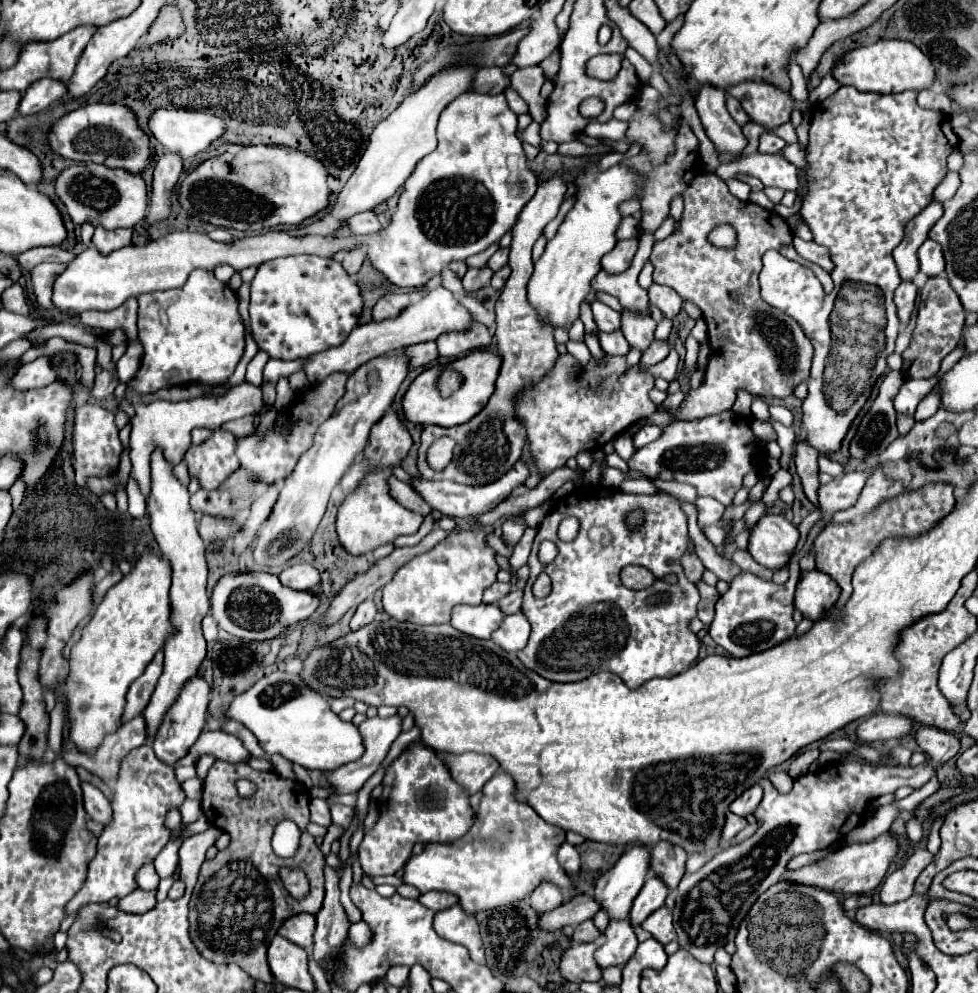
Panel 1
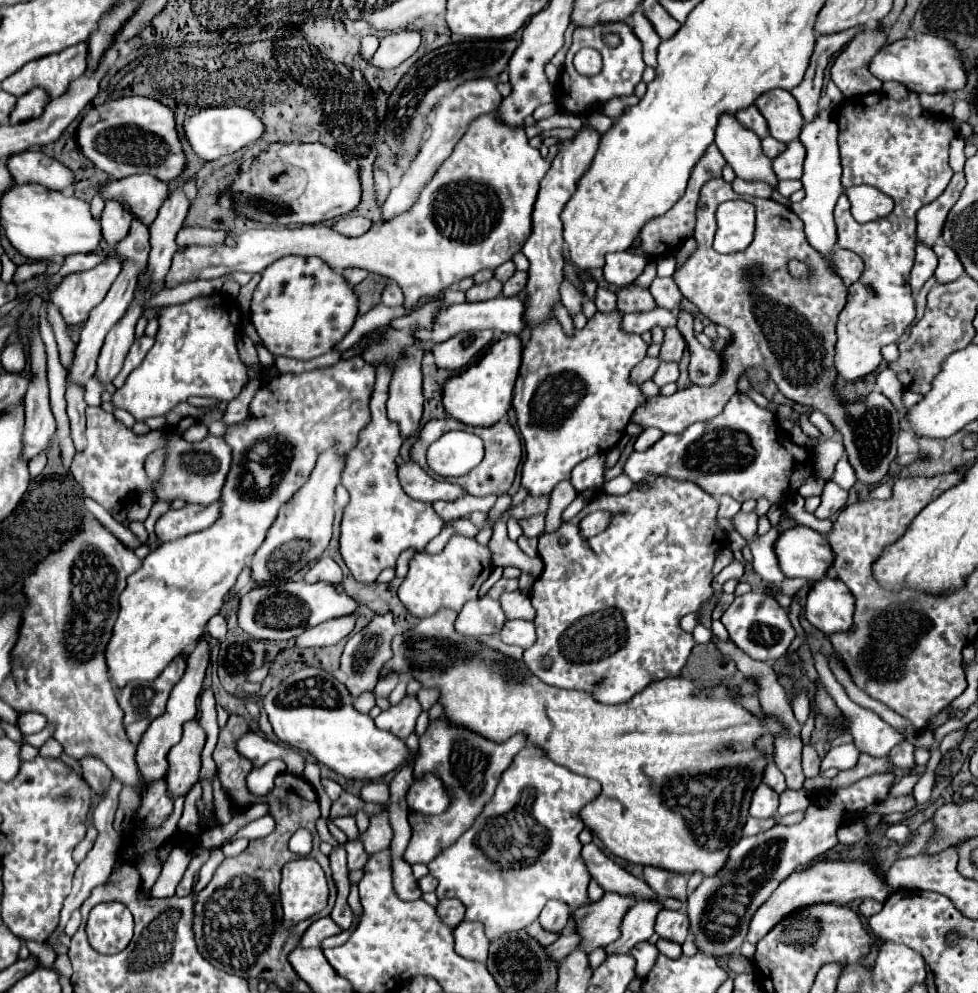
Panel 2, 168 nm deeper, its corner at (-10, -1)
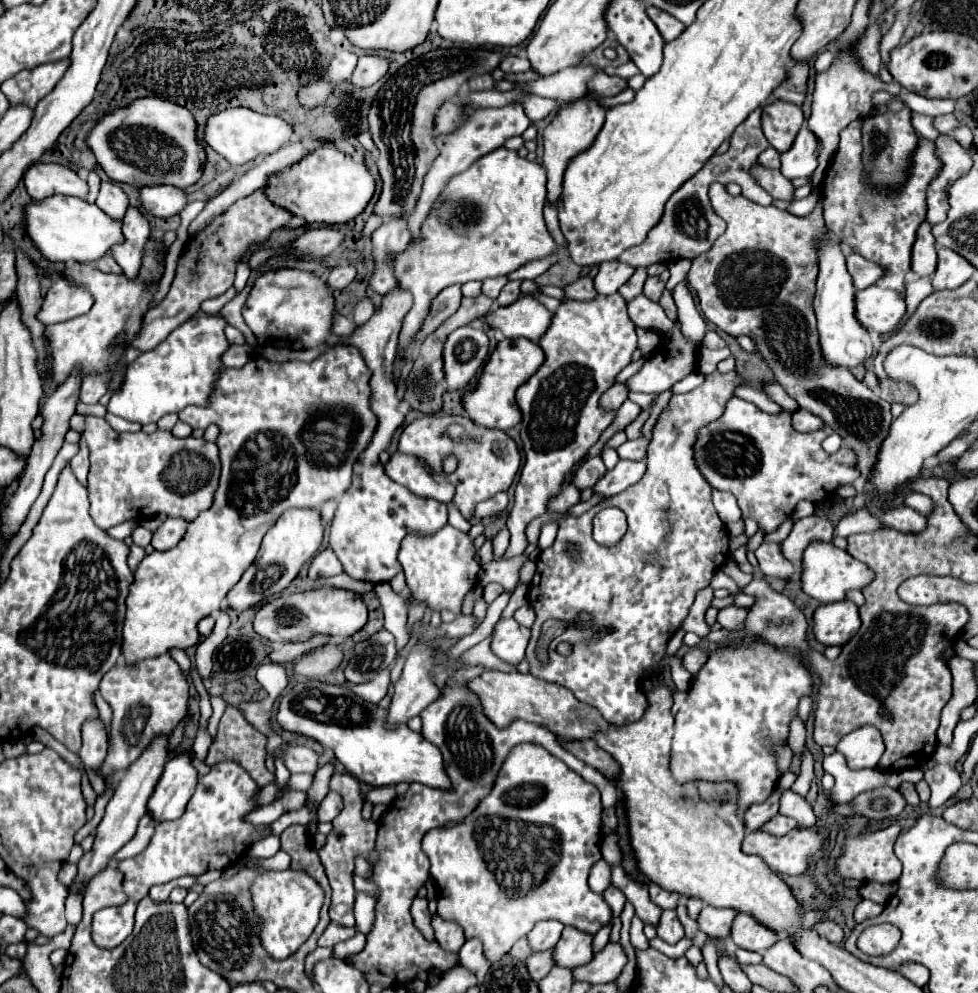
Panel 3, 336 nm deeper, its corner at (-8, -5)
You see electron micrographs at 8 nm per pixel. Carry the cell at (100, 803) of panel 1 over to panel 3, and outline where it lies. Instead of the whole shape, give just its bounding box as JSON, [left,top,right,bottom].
[80,721,108,773]

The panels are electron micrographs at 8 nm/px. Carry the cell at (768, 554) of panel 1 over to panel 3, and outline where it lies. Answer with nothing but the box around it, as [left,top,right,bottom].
[800,539,872,603]

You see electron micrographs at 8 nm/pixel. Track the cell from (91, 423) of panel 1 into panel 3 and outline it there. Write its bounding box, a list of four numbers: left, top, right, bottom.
[84,415,220,529]

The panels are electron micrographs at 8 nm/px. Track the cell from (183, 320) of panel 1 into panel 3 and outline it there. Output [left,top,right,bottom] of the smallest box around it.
[108,313,230,425]

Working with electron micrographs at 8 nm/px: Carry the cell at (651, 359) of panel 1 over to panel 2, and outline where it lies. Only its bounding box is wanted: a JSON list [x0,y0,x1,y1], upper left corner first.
[630,357,660,383]

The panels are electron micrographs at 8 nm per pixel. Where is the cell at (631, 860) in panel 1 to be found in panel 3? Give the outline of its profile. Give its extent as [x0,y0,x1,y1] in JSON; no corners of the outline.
[554,927,594,967]

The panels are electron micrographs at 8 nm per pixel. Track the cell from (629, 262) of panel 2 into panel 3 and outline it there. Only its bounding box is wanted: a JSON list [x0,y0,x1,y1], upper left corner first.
[594,261,636,295]

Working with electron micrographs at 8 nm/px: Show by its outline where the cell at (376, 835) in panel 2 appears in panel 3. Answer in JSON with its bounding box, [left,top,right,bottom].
[320,771,378,927]

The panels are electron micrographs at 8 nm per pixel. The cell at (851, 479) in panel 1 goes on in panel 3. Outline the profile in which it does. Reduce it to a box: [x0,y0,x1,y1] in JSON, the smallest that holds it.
[782,515,834,565]

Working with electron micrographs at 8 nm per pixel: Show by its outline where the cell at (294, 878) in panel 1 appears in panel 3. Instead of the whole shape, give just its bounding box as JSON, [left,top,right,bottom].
[252,869,324,959]

